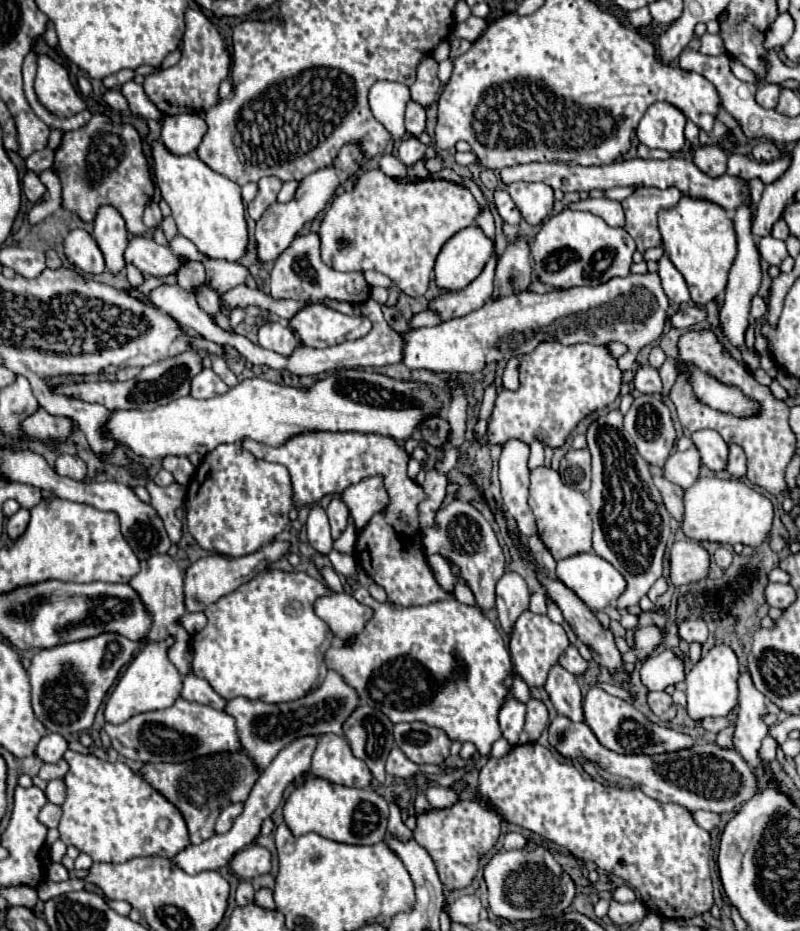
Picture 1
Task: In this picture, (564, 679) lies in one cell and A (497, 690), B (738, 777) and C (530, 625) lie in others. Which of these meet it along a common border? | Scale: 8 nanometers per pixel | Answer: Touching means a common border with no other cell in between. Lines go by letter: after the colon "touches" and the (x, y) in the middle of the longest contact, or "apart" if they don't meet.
A: apart
B: touches (569, 717)
C: touches (548, 672)

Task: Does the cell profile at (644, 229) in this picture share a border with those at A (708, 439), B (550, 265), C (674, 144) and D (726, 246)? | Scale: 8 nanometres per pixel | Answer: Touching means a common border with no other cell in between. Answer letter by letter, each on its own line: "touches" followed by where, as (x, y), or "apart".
A: apart
B: touches (631, 236)
C: apart
D: touches (657, 221)

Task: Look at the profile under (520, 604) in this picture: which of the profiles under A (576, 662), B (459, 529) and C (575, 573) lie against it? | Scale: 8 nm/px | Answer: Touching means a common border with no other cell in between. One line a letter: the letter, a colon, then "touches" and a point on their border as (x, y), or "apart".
A: apart
B: touches (495, 585)
C: apart

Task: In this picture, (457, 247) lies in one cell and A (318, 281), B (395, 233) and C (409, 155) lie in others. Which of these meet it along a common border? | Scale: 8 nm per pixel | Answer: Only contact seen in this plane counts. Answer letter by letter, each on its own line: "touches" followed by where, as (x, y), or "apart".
A: apart
B: touches (444, 244)
C: apart

